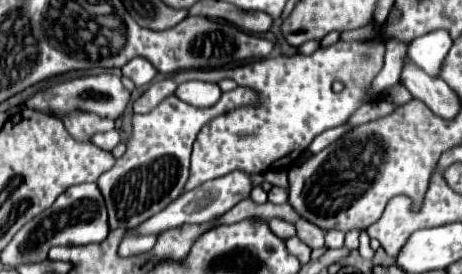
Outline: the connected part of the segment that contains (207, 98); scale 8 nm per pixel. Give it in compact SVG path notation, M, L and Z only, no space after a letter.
M189 81L189 83L181 83L177 87L175 95L193 107L211 107L211 105L215 105L215 101L219 101L221 89L217 83Z

